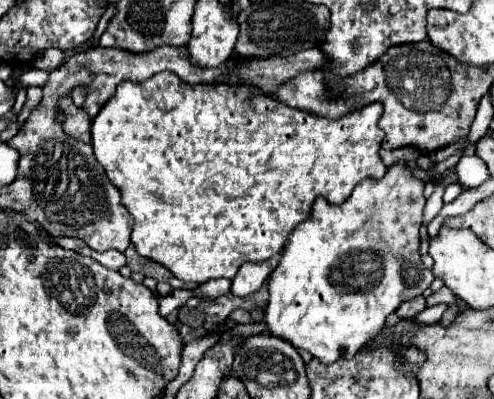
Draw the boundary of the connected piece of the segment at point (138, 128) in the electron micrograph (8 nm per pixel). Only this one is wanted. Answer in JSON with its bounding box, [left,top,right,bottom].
[92,71,386,285]

